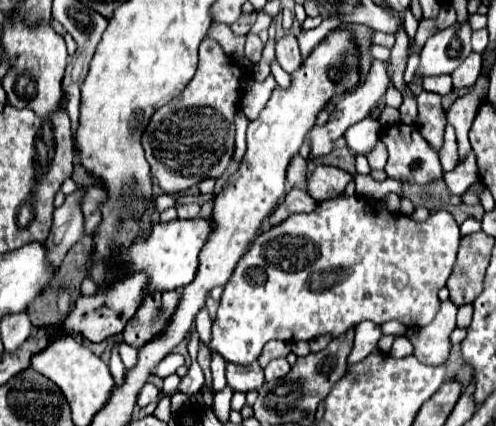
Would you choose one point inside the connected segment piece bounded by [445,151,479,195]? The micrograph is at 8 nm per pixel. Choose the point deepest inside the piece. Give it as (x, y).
(465, 174)

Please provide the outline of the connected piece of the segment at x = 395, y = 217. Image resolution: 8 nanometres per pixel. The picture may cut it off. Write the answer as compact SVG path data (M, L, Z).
M339 195L335 199L327 199L323 203L317 203L315 211L311 211L311 213L295 213L293 217L283 221L283 225L271 227L269 231L263 231L263 233L259 233L255 237L253 245L241 257L237 269L233 271L229 283L225 285L223 301L219 305L215 321L213 321L213 337L211 337L211 343L209 343L209 351L221 355L227 363L249 365L261 355L263 345L267 341L271 341L271 339L281 339L281 341L287 341L287 343L311 341L311 339L315 339L319 335L329 335L331 339L337 339L337 337L345 335L349 329L355 329L361 321L373 321L375 325L383 325L385 319L399 319L407 327L425 327L425 325L429 325L433 321L433 317L439 311L441 303L439 303L437 293L439 293L439 289L445 287L445 283L447 283L447 279L449 279L449 275L453 271L453 265L455 265L455 259L457 259L457 249L459 249L459 239L461 239L459 225L457 225L457 221L453 219L453 215L449 211L437 211L437 213L429 215L429 219L425 219L423 223L417 223L417 221L405 217L405 215L391 213L383 205L383 201L373 201L373 199L367 201L361 195L353 195L353 197Z

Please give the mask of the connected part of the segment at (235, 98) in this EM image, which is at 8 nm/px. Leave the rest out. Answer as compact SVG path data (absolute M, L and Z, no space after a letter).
M205 37L199 45L199 67L185 91L161 107L143 133L143 149L157 185L167 193L181 193L203 179L217 179L235 151L235 115L239 111L245 73L223 53L217 41Z

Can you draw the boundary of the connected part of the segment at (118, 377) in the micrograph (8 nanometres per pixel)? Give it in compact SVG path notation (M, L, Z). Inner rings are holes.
M113 345L113 353L111 353L111 363L109 363L109 369L111 369L111 375L113 375L115 383L117 383L117 385L121 385L121 383L125 381L125 373L127 373L127 369L125 369L125 365L123 365L123 363L121 363L121 359L119 359L117 345Z

